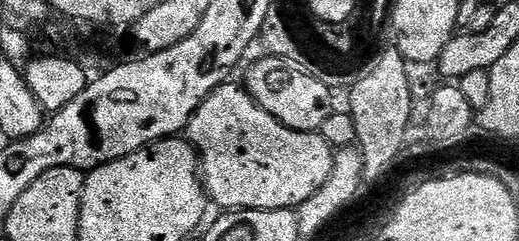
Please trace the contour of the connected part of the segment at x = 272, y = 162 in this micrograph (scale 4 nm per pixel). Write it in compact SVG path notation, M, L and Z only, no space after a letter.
M226 83L215 87L215 91L211 91L211 95L207 95L207 99L203 99L203 103L199 107L199 111L195 111L195 115L191 115L187 126L187 140L190 145L197 151L199 158L199 173L203 178L205 191L210 202L213 201L225 211L235 209L292 209L296 210L307 199L311 199L311 195L315 195L315 191L319 191L319 187L323 187L323 183L327 183L328 176L331 175L333 156L335 150L321 137L320 132L316 133L300 133L291 127L287 127L283 123L279 123L279 119L275 119L275 115L271 115L267 111L263 111L263 107L257 105L257 100L250 95L248 89L240 84Z

